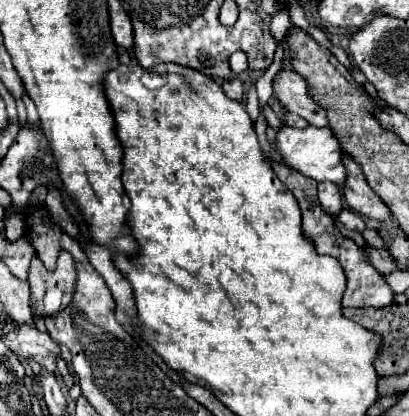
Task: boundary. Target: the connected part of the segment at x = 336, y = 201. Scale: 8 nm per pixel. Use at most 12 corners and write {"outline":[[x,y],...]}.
{"outline":[[336,183],[318,185],[320,207],[336,215],[342,195]]}

